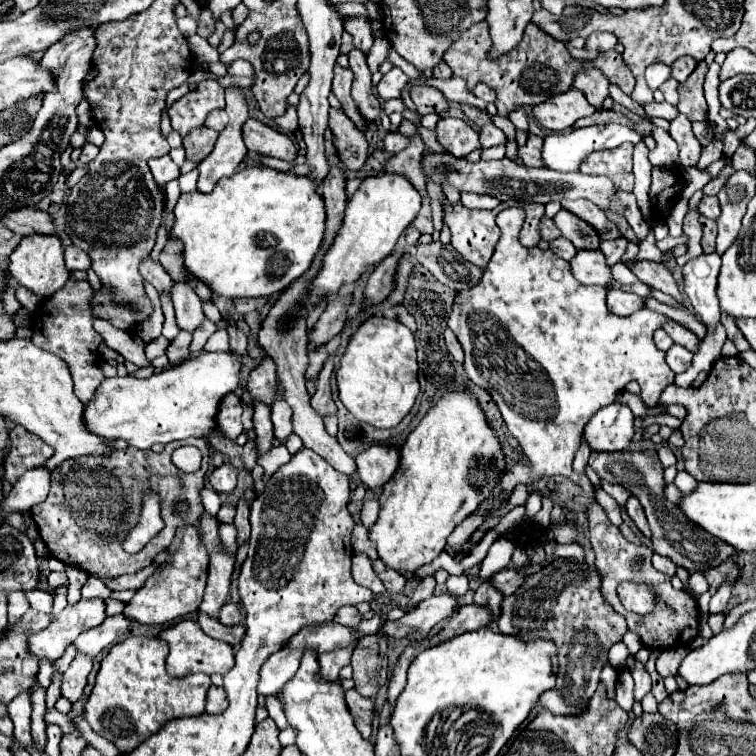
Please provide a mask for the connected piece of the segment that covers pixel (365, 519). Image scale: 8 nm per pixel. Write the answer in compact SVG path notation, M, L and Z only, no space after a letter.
M364 501L364 507L362 507L362 513L360 513L360 519L362 519L362 525L364 527L370 527L374 521L376 521L376 517L378 517L378 509L380 509L380 505L378 505L378 501Z

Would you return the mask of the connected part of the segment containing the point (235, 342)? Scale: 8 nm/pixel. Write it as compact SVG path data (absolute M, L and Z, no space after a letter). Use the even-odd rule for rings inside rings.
M228 327L230 333L230 351L236 355L246 355L248 353L248 339L242 331L238 331L236 327Z

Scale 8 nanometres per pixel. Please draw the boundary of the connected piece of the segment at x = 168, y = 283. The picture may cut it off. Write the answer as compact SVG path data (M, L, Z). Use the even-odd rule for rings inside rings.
M148 257L148 259L142 261L140 273L144 275L144 279L148 279L148 281L156 287L156 291L158 291L160 295L162 295L162 293L170 295L170 293L172 293L174 281L172 281L172 277L162 269L160 263L154 263L154 261Z

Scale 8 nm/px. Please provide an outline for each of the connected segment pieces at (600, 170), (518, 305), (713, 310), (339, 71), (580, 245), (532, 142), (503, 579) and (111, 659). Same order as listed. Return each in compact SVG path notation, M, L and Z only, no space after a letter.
M620 145L616 149L604 149L590 153L588 159L580 165L582 173L588 175L604 175L614 181L616 189L632 191L632 149L634 145Z
M504 209L498 213L496 223L502 229L502 237L488 262L488 269L484 271L480 285L456 293L448 319L448 327L464 349L464 369L468 379L492 395L508 431L518 439L524 455L532 463L530 469L510 471L506 475L506 483L502 481L502 499L498 499L490 511L502 505L516 483L532 483L550 475L570 477L586 493L594 493L588 477L580 477L572 469L576 449L582 441L582 429L588 419L598 409L612 405L618 391L622 391L628 381L640 383L642 399L650 407L656 407L662 389L674 383L674 373L664 361L664 351L660 351L652 339L652 333L670 321L666 315L646 307L640 309L640 313L632 313L632 317L612 315L606 307L604 287L578 283L568 269L568 261L554 255L550 249L540 251L538 247L520 247L518 231L524 223L524 209Z
M700 255L696 259L690 259L684 267L684 293L688 295L696 315L706 327L706 333L710 335L716 325L720 323L720 307L716 297L716 277L720 269L720 255Z
M340 65L334 67L334 81L332 81L332 91L336 93L338 101L342 103L344 113L354 121L354 125L364 131L364 121L360 121L360 113L356 113L356 105L352 101L350 89L352 89L352 81L354 81L354 73L350 69L342 69Z
M560 209L554 217L556 227L562 231L562 237L572 241L576 249L598 249L602 239L596 233L596 229L592 229L592 225L588 225L586 221L580 221L580 217L576 217L574 213L568 213L566 209Z
M528 135L528 141L526 141L524 147L520 147L518 157L528 167L540 167L542 165L542 161L540 161L540 149L542 149L542 137Z
M504 569L504 571L496 573L496 575L492 575L490 581L492 581L492 585L496 585L496 589L500 589L500 593L512 595L522 585L524 579L520 575L516 575L514 569Z
M132 635L114 645L102 659L96 685L86 701L84 715L94 733L112 741L120 753L130 753L172 719L206 713L210 677L204 673L170 677L166 673L166 657L168 645L164 645L160 639Z

